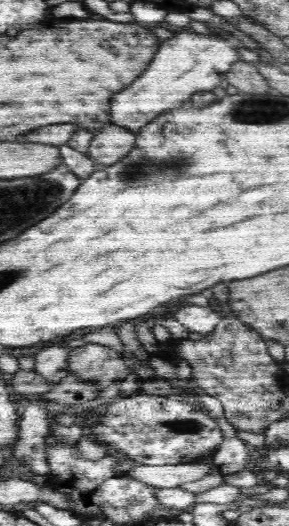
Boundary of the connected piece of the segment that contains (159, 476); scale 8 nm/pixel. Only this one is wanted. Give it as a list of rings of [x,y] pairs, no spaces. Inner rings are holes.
[[[175,464],[165,466],[135,466],[126,473],[129,479],[141,481],[141,483],[155,488],[177,488],[187,482],[195,482],[212,473],[212,465],[201,464]]]

